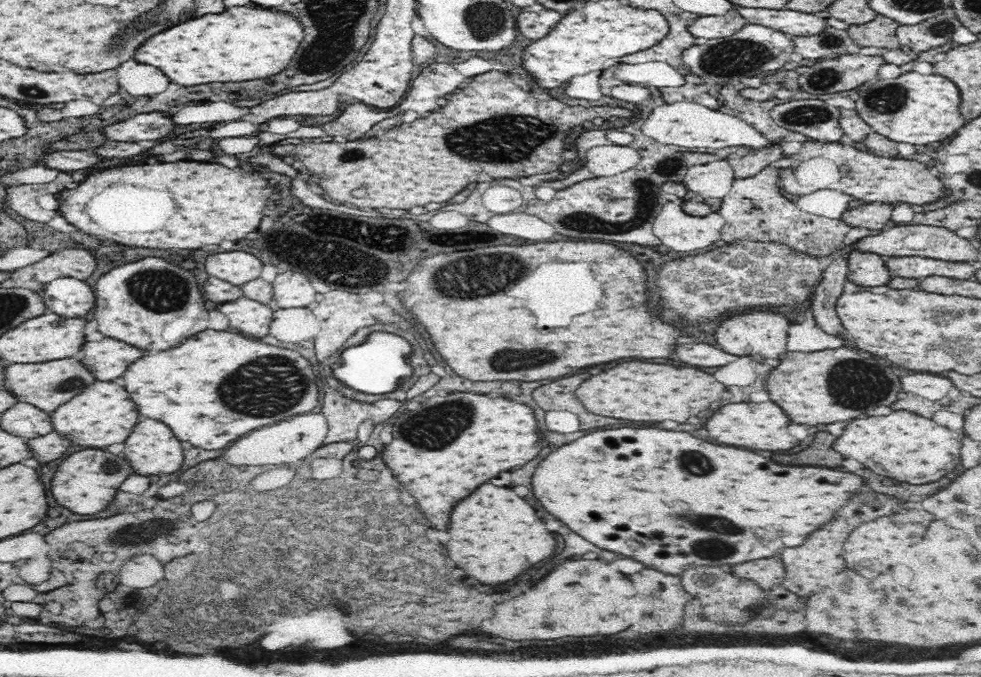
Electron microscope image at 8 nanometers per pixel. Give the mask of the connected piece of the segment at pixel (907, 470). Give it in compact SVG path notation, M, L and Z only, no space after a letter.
M896 410L890 416L870 416L866 420L852 420L844 434L834 442L834 450L842 456L856 458L872 472L896 478L908 484L936 482L952 472L960 462L960 434L938 426L936 422Z

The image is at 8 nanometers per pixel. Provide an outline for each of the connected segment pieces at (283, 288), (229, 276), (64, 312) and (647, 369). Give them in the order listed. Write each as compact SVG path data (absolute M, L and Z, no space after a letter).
M279 272L271 285L278 309L312 307L319 297L311 282L296 272Z
M224 252L206 258L206 272L210 277L242 286L260 276L263 263L248 252Z
M56 278L40 292L48 311L66 317L89 317L95 307L95 292L86 281Z
M622 362L616 368L588 378L576 390L578 400L594 414L632 420L632 422L664 422L674 420L678 424L688 422L690 416L704 412L710 404L708 386L712 386L712 400L718 398L714 392L716 378L696 370L696 368L678 368L668 364L648 364L648 362Z

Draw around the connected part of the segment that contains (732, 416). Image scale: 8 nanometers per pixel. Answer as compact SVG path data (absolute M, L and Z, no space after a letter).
M774 402L728 404L728 406L722 406L706 422L708 432L716 442L730 444L730 446L742 446L742 448L750 448L750 450L790 450L790 448L794 448L798 444L798 440L786 438L788 426L790 426L788 416Z

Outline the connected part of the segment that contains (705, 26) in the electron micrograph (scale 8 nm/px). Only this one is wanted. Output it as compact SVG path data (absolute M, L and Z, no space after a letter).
M732 9L722 16L698 16L689 26L689 31L695 38L706 38L706 40L728 38L747 23L736 9Z

